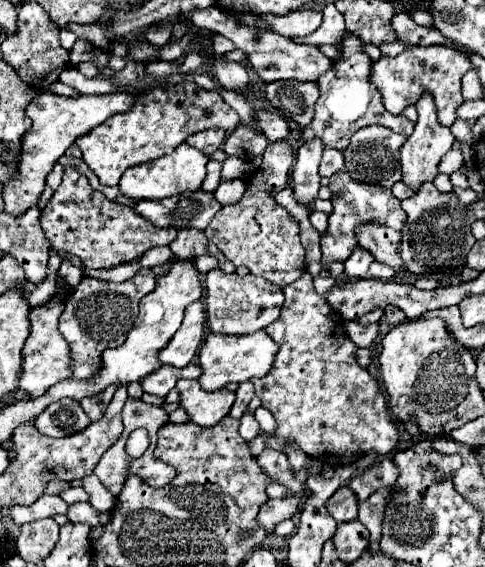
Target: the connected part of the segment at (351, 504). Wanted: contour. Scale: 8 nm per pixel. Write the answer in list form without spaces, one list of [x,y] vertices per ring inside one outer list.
[[[341,486],[327,500],[327,510],[337,522],[351,522],[357,518],[357,496],[351,492],[351,488]]]

